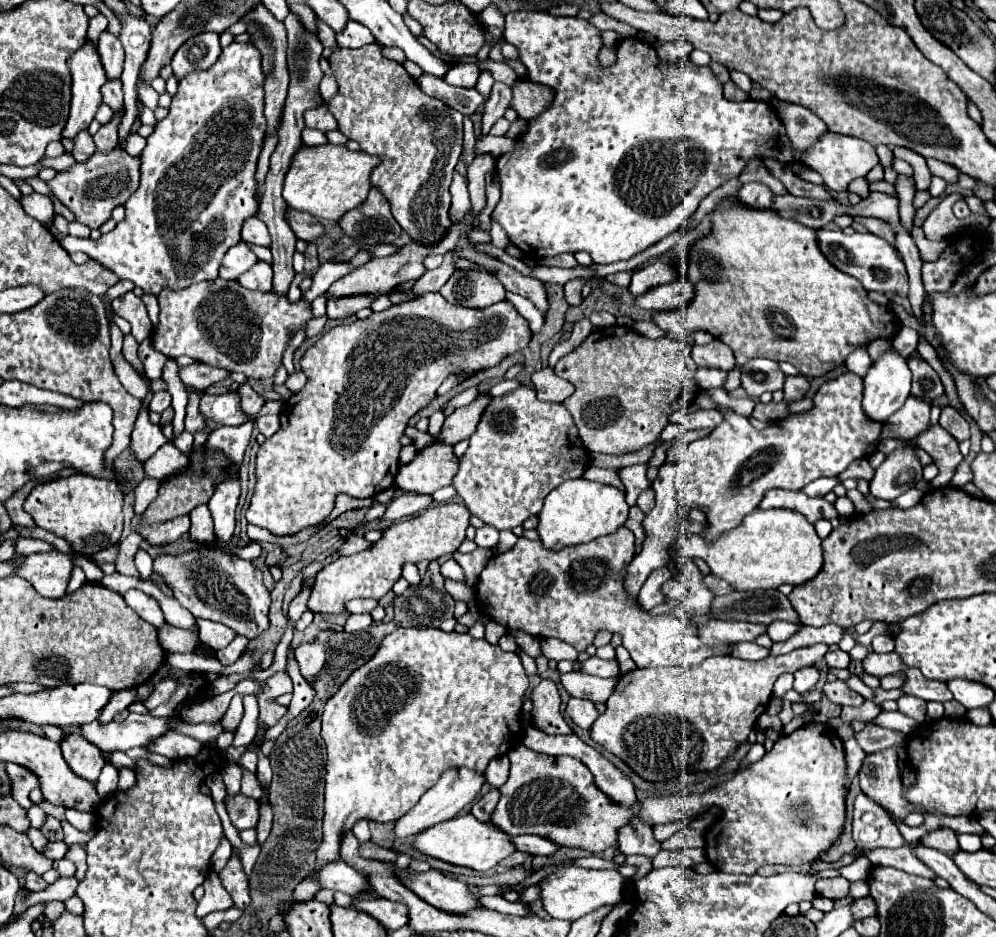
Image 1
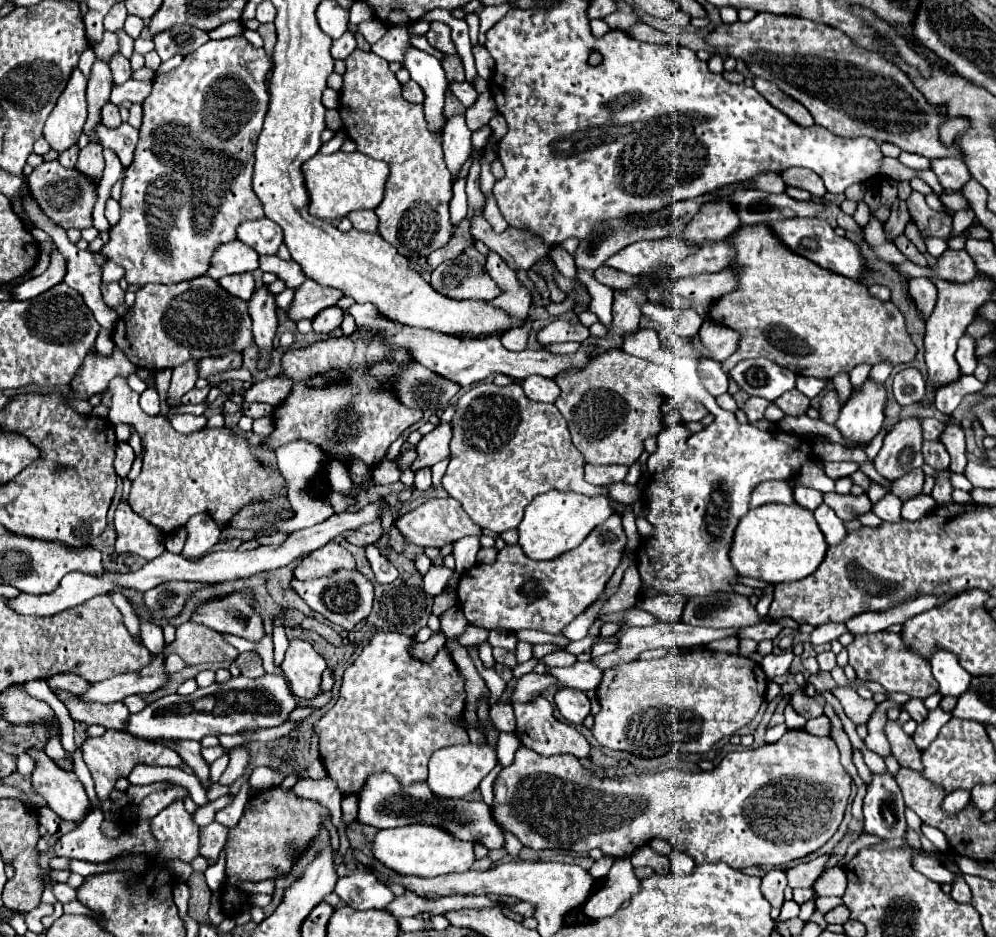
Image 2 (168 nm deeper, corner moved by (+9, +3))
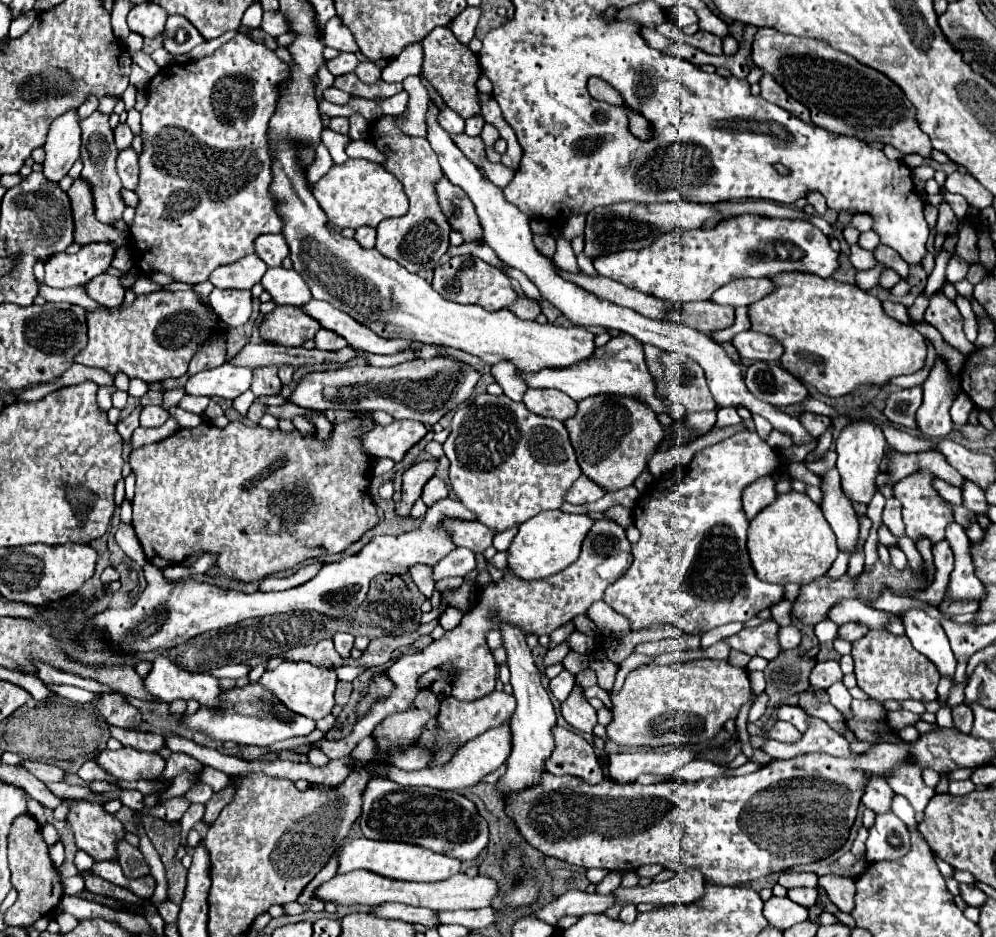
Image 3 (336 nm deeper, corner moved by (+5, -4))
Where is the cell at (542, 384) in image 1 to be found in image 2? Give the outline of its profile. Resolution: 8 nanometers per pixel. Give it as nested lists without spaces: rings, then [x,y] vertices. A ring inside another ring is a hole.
[[[531,375],[523,381],[523,389],[525,395],[533,401],[543,401],[543,403],[555,403],[555,399],[559,397],[561,389],[555,383],[555,379],[547,379],[543,375]]]

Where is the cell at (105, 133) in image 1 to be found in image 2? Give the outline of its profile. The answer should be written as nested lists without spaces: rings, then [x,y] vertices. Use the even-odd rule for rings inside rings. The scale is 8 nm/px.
[[[95,141],[87,143],[87,147],[83,147],[81,153],[79,153],[75,169],[77,171],[85,171],[85,175],[89,175],[91,179],[99,181],[101,173],[103,173],[103,167],[105,167],[105,161],[103,161],[101,143],[95,143]]]

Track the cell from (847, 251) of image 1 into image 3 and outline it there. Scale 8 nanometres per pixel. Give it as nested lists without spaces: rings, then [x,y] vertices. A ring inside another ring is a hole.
[[[755,214],[731,216],[713,228],[675,228],[651,246],[621,250],[599,256],[593,266],[599,274],[655,298],[687,304],[711,300],[713,292],[739,278],[773,278],[781,272],[809,272],[829,278],[837,270],[839,254],[831,250],[829,238],[807,220],[767,218]]]

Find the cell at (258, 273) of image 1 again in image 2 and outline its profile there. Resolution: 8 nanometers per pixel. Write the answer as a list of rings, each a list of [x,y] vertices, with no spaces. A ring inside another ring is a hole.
[[[243,273],[243,275],[227,275],[223,279],[219,279],[221,287],[231,291],[231,295],[239,295],[241,299],[249,299],[251,293],[255,291],[255,279],[251,273]]]

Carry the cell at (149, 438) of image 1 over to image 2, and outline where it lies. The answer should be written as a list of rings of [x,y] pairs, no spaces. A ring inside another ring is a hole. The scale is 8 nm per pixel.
[[[127,441],[117,443],[117,457],[115,457],[115,469],[119,477],[127,477],[131,465],[135,461],[135,451]]]

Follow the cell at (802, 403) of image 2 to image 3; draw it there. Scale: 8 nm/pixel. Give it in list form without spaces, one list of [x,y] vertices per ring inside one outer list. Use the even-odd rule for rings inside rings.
[[[803,412],[799,416],[799,422],[803,422],[803,426],[811,432],[813,438],[823,436],[831,428],[831,418],[829,416],[821,416],[821,414],[813,414],[813,412]]]

